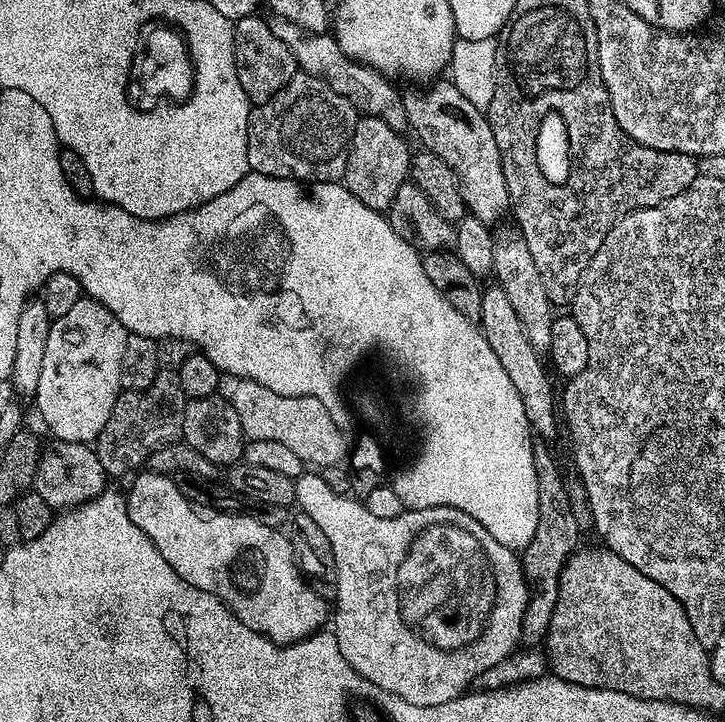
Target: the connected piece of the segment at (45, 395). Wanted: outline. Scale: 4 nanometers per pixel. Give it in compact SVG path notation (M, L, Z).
M91 298L74 302L74 307L68 313L53 319L50 334L46 338L46 358L42 358L42 374L38 378L34 403L55 439L88 444L103 433L106 422L110 422L110 414L117 411L116 399L122 395L122 350L126 350L129 334L122 322L118 322L118 318L114 318L114 314L110 314L110 310L102 306L102 302Z

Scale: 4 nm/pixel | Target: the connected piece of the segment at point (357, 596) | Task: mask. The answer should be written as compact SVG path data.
M306 470L296 477L295 482L295 507L310 518L314 518L314 522L318 522L322 534L326 534L330 542L330 550L334 550L336 563L334 635L338 642L338 650L342 650L342 658L346 658L346 662L354 666L354 670L363 680L372 683L373 689L389 692L406 702L414 702L414 706L442 706L442 702L450 702L469 691L475 685L478 674L482 674L482 670L490 670L490 666L502 662L502 658L517 651L521 643L520 631L528 602L528 584L524 580L521 557L513 549L502 546L502 542L492 537L490 530L486 530L482 522L450 506L434 506L426 510L414 508L404 511L398 518L378 518L375 514L370 514L370 510L366 510L366 506L359 499L343 492L330 490L330 486L326 486L324 477L319 471Z

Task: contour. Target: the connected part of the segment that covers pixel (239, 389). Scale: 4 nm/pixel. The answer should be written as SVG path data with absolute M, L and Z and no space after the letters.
M236 380L233 385L230 399L234 410L238 410L238 422L242 422L248 440L282 442L294 450L305 465L316 470L337 467L349 455L350 440L344 437L345 429L339 428L334 418L330 418L325 401L309 396L274 394L274 390L266 390L266 386L258 386L253 380Z

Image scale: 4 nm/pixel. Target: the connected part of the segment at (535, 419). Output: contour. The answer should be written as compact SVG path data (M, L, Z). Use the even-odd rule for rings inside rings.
M499 286L491 287L485 287L480 293L480 333L484 335L486 342L490 342L490 350L494 350L498 362L502 362L502 370L506 370L510 382L514 382L514 390L518 390L518 398L522 398L522 410L526 410L529 428L537 437L552 436L556 432L556 420L558 424L558 400L557 397L556 400L552 397L553 377L541 353L530 346L530 338L526 338L526 330L522 330L518 313L512 309L505 292Z

